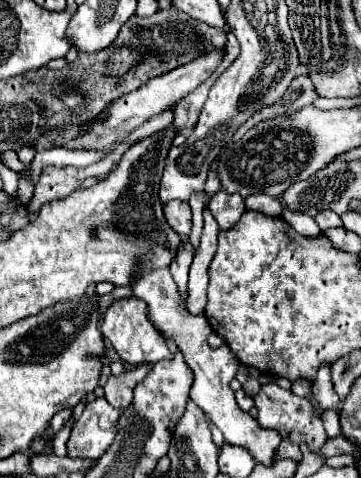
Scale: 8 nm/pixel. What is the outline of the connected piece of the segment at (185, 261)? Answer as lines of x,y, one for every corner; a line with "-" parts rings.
183,239
181,241
181,251
177,251
173,263
169,265
171,275
173,275
175,283
179,285
179,291
183,295
183,299
187,299
187,273
189,273
189,267
191,267
193,257
195,257
195,249
193,249
191,241
189,239

